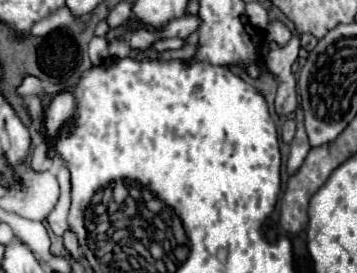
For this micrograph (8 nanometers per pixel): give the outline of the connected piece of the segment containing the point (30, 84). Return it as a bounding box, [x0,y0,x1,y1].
[19,77,41,97]

